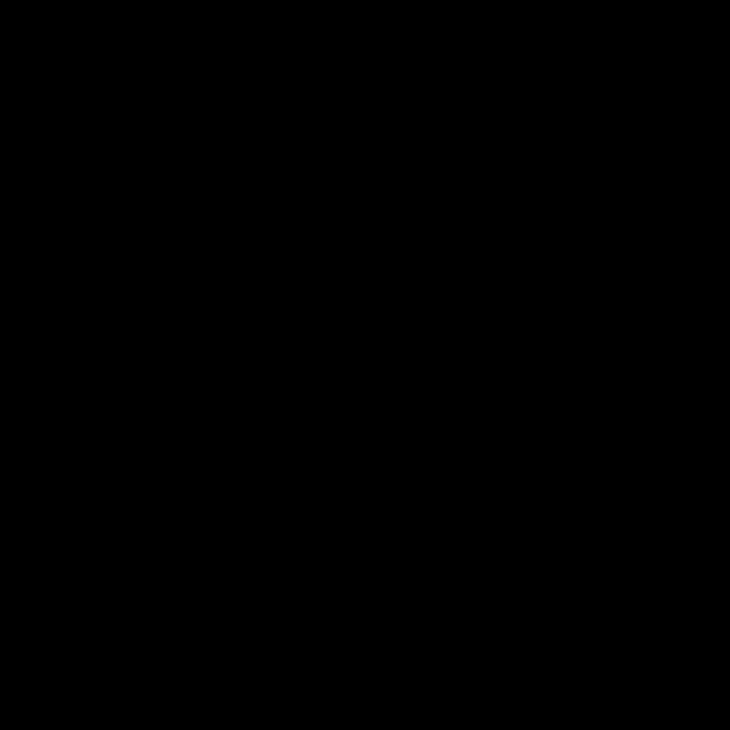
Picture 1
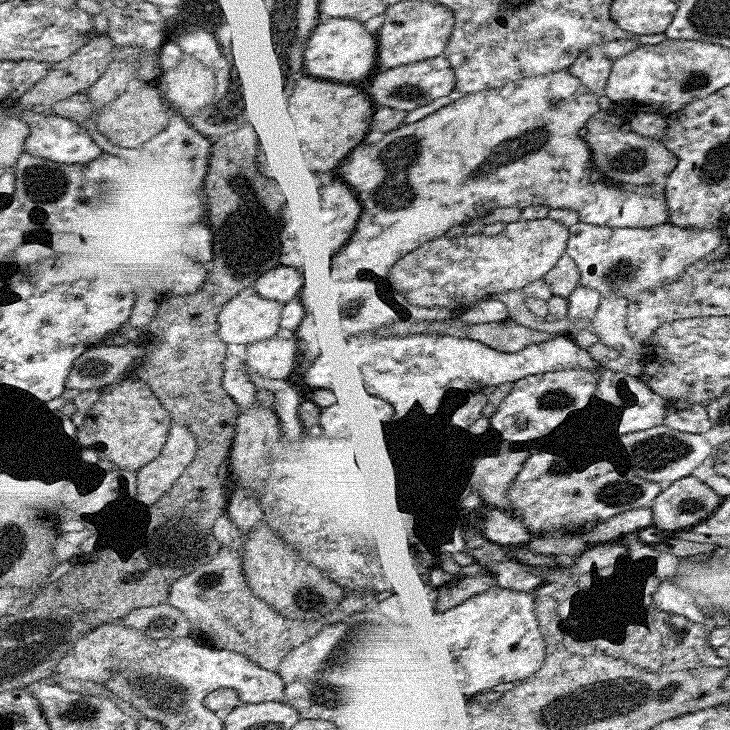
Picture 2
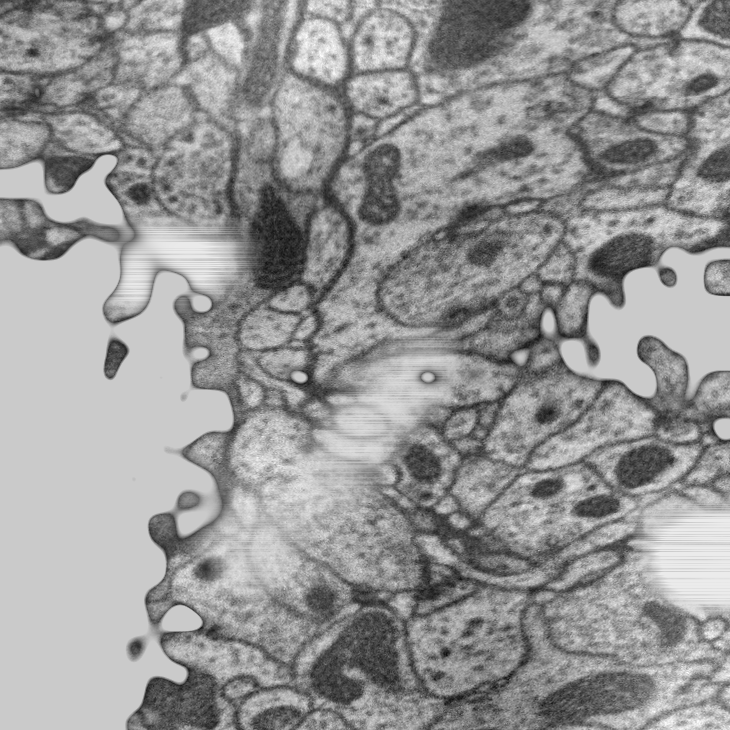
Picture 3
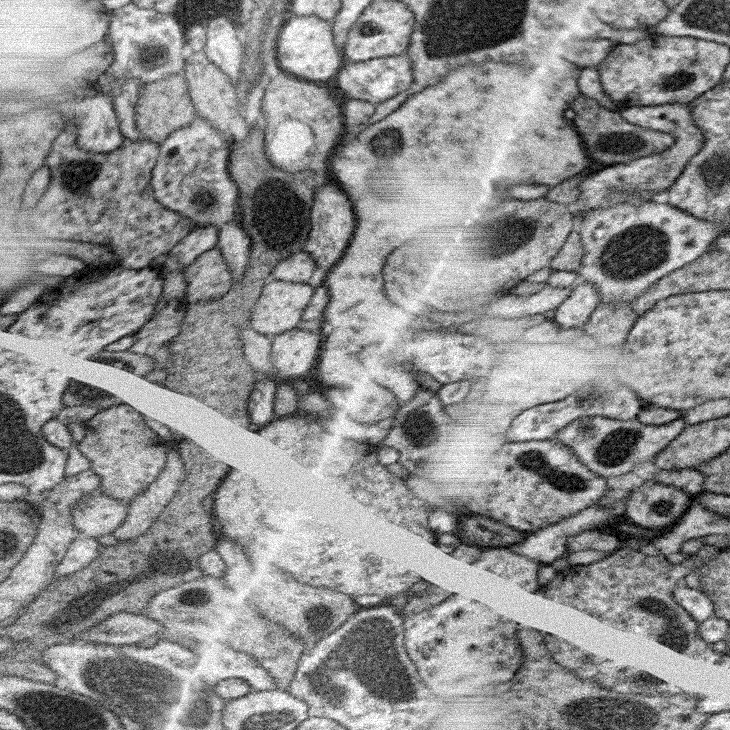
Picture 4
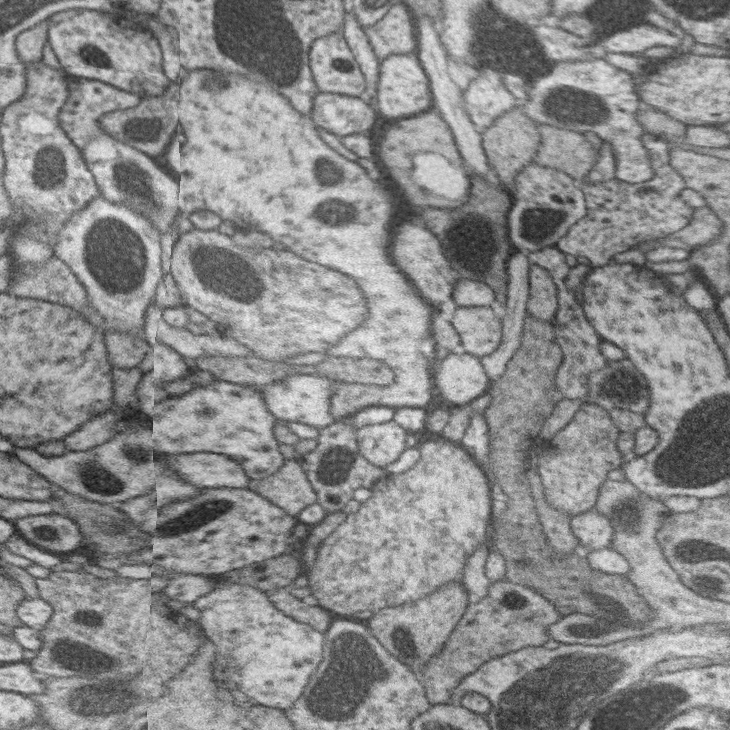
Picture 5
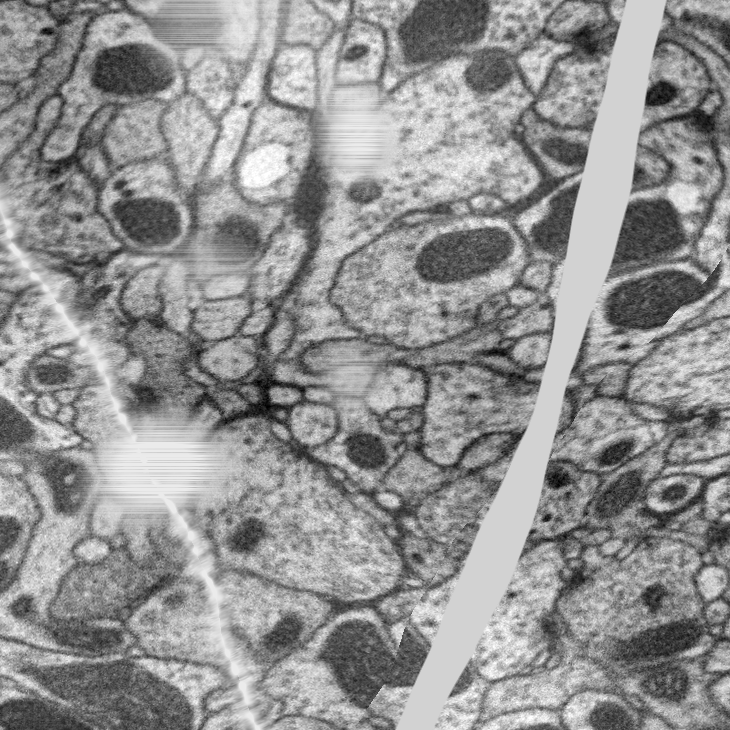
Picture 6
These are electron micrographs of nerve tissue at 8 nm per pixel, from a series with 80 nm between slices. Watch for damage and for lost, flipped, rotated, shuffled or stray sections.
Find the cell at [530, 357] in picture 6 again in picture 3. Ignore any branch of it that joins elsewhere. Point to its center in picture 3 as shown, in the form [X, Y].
[569, 315]

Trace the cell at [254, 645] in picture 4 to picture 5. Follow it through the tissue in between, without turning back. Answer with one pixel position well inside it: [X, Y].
[508, 618]

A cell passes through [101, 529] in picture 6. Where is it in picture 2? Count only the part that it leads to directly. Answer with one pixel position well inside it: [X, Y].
[106, 494]

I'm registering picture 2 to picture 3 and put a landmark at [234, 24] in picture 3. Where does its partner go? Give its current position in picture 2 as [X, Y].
[210, 42]

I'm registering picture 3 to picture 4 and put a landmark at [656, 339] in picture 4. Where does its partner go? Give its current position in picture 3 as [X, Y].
[656, 352]

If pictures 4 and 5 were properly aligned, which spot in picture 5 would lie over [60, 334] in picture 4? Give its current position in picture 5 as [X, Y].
[657, 331]

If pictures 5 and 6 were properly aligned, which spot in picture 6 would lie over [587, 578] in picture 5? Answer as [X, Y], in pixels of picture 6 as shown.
[108, 573]

